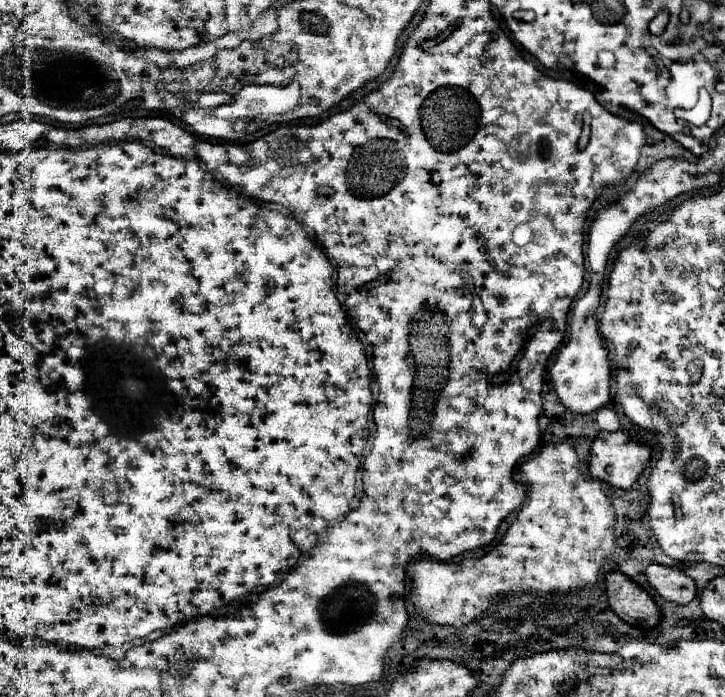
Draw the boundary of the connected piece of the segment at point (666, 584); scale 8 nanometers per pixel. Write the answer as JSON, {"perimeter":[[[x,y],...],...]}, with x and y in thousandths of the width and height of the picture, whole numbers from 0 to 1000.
{"perimeter":[[[898,808],[892,813],[892,831],[895,839],[903,845],[909,857],[917,862],[928,862],[934,868],[948,868],[961,851],[959,851],[959,836],[953,828],[934,816],[923,816],[906,808]]]}

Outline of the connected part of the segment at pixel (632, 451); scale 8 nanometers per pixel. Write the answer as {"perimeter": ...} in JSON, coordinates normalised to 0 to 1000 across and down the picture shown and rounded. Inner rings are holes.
{"perimeter":[[[829,618],[823,624],[823,630],[815,638],[815,659],[812,659],[812,681],[823,690],[834,690],[843,699],[851,702],[870,702],[870,696],[879,690],[879,684],[884,681],[884,676],[890,673],[892,661],[898,656],[898,644],[879,636],[876,630],[870,630],[865,621],[848,618],[848,621],[837,621]]]}

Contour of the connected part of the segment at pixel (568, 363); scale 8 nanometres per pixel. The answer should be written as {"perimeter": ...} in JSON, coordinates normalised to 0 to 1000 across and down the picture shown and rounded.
{"perimeter":[[[796,432],[790,440],[790,455],[785,463],[785,489],[768,506],[760,532],[760,552],[771,567],[774,578],[796,595],[821,593],[840,575],[843,552],[843,524],[837,515],[837,501],[823,475],[823,440],[826,432]]]}

